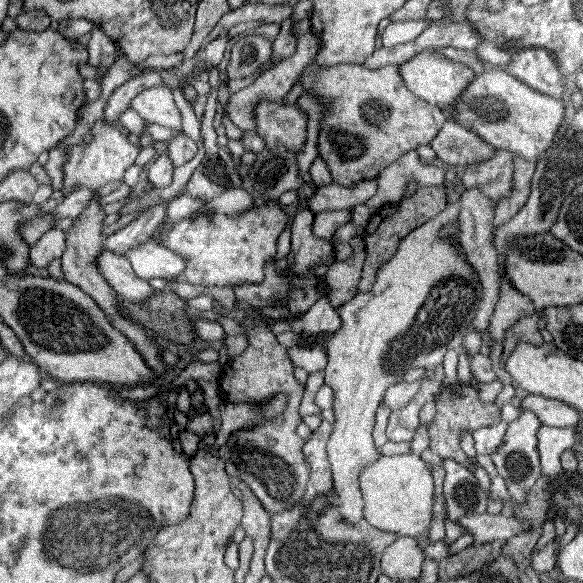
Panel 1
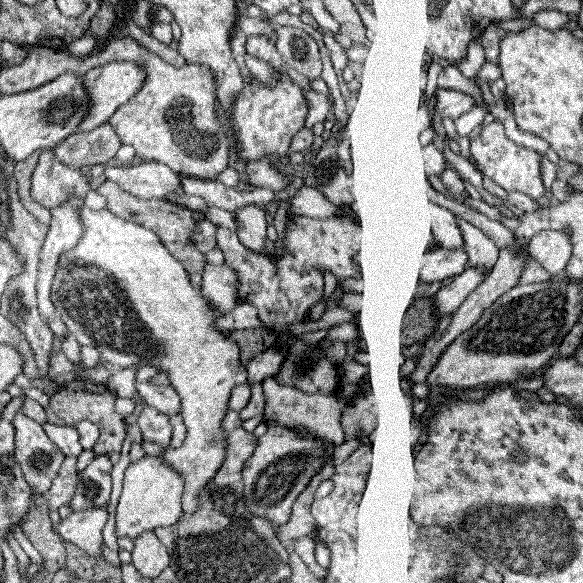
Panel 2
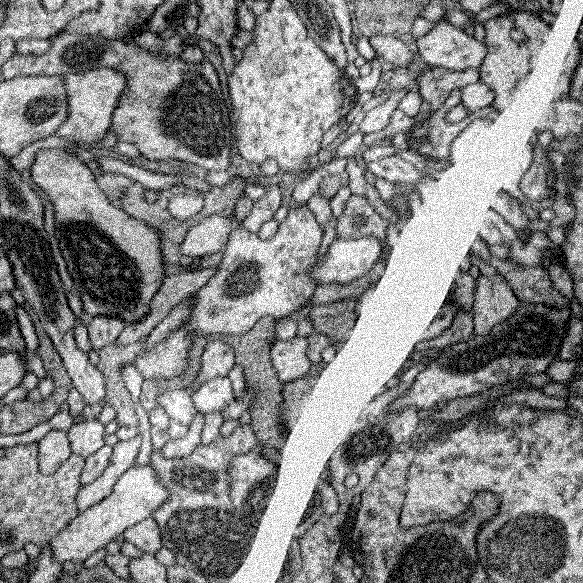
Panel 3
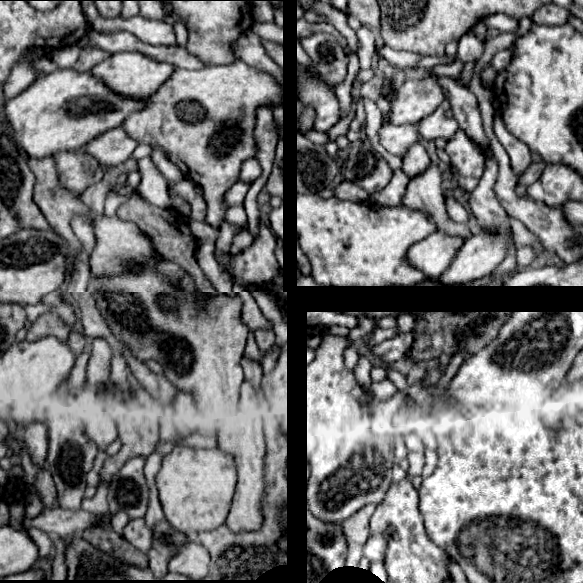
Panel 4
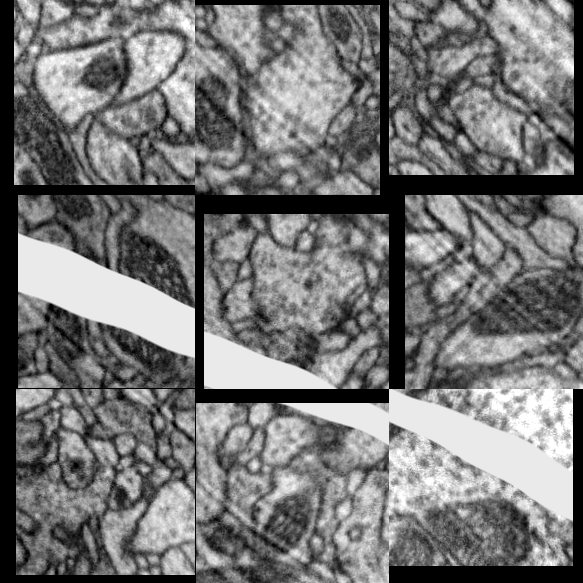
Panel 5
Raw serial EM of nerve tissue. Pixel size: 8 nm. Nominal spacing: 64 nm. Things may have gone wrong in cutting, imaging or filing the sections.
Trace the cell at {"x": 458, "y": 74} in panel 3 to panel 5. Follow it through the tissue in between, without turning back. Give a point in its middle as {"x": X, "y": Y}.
{"x": 451, "y": 62}

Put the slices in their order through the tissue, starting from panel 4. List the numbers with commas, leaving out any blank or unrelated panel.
4, 1, 2, 5, 3

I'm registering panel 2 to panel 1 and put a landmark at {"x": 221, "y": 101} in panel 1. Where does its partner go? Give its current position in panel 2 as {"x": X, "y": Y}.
{"x": 326, "y": 100}

